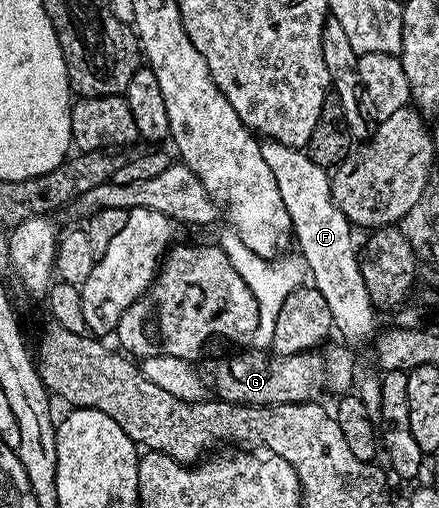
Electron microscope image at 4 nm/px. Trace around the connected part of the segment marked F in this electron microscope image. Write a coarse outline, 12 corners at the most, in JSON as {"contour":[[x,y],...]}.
{"contour":[[261,142],[310,282],[347,345],[376,334],[328,169]]}

